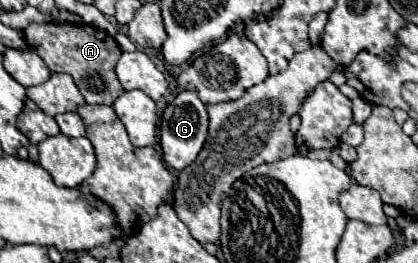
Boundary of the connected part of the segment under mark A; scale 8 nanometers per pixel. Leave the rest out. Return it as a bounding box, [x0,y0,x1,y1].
[24,22,124,104]

